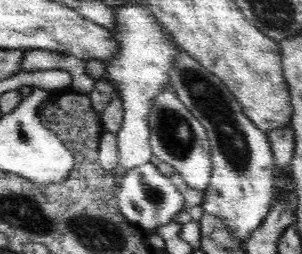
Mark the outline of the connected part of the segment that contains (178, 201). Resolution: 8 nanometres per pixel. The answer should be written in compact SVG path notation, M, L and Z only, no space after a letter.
M150 162L127 170L117 179L117 199L121 213L128 221L135 222L147 231L154 231L159 226L174 222L174 216L184 211L184 197L178 193L173 179L162 174Z

